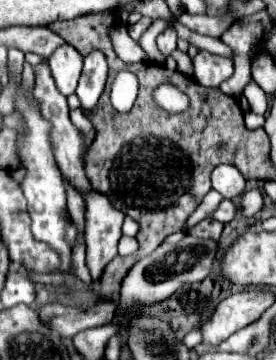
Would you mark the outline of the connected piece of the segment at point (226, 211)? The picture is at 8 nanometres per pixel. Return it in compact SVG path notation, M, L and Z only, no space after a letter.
M224 199L224 201L220 203L220 207L214 211L212 217L218 219L218 221L222 221L222 223L228 223L228 221L232 221L232 219L236 217L236 211L238 211L236 205L234 205L232 201L226 201L226 199Z

